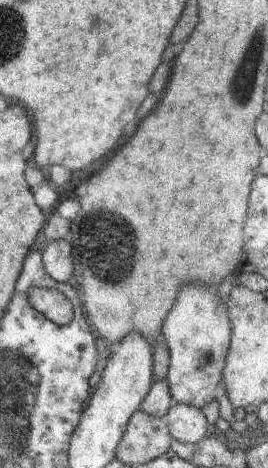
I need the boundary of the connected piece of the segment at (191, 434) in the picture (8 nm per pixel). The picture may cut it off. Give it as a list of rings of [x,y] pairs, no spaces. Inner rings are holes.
[[[174,402],[163,419],[173,438],[183,443],[194,444],[212,431],[203,412],[189,404]]]

